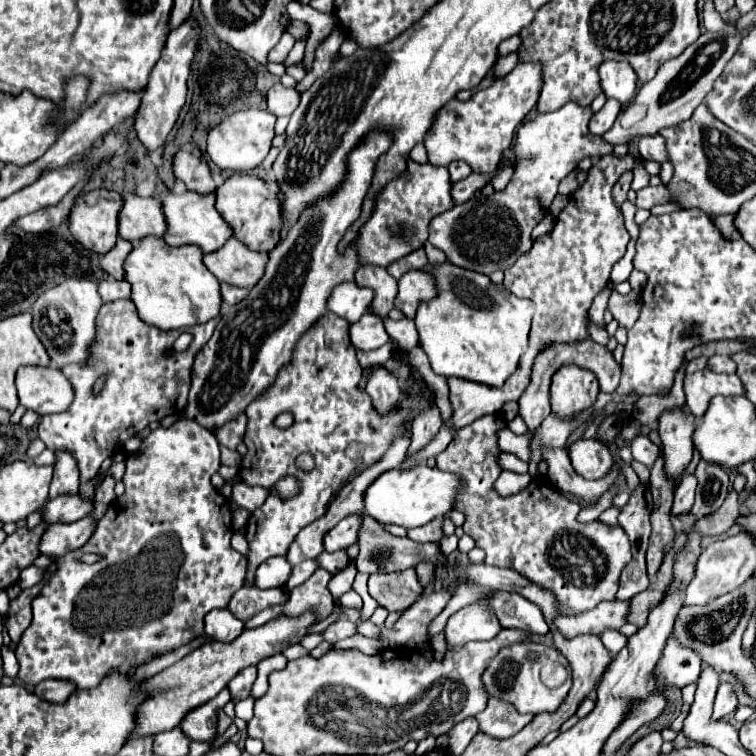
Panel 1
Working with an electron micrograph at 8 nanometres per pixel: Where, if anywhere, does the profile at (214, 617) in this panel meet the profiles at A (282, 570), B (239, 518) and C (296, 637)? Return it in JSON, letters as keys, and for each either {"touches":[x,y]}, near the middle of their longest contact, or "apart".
{"A":"apart","B":"apart","C":{"touches":[232,641]}}

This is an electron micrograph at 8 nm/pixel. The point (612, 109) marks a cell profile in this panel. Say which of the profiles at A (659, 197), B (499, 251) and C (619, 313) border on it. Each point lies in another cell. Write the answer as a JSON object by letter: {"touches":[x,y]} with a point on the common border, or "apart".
{"A":"apart","B":{"touches":[589,128]},"C":"apart"}

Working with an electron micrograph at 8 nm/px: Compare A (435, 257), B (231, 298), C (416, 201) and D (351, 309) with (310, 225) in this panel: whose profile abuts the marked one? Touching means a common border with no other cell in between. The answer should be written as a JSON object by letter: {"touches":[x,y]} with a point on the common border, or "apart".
{"A":"apart","B":{"touches":[238,301]},"C":{"touches":[356,255]},"D":{"touches":[334,288]}}

